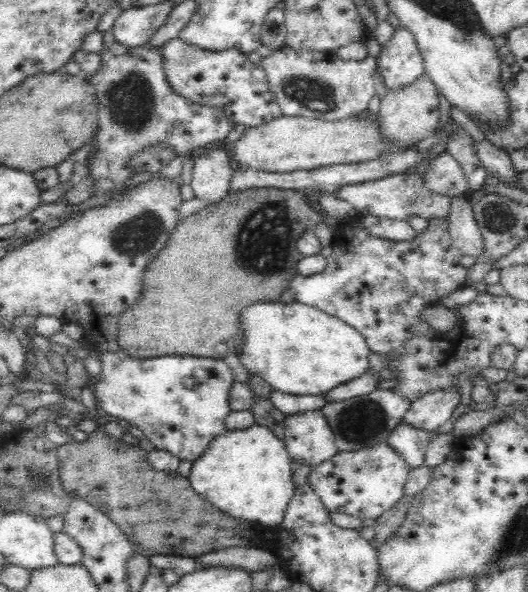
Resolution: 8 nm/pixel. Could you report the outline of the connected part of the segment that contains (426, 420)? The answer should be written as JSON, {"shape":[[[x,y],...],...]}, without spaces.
{"shape":[[[457,389],[435,390],[415,400],[404,413],[401,424],[433,434],[451,419],[459,404],[460,392]]]}

